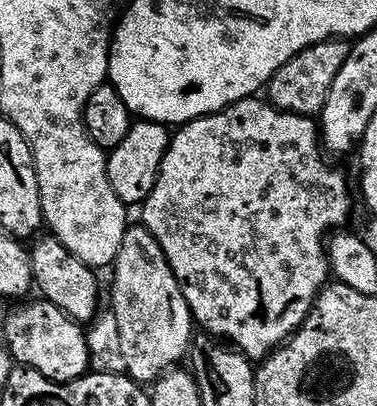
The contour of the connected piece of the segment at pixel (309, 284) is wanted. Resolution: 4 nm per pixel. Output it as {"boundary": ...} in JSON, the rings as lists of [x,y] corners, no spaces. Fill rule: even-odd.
{"boundary":[[[249,96],[245,100],[237,100],[217,112],[188,120],[170,135],[169,145],[163,154],[163,162],[159,166],[159,174],[155,178],[155,186],[151,194],[140,205],[140,223],[153,235],[155,242],[163,246],[163,254],[179,282],[179,290],[183,290],[183,298],[193,316],[194,325],[202,333],[208,334],[218,341],[228,342],[237,351],[242,352],[250,362],[260,362],[276,348],[280,348],[297,327],[307,318],[315,298],[320,294],[330,279],[329,257],[327,255],[327,237],[334,230],[346,227],[345,219],[353,208],[353,196],[349,193],[349,180],[333,164],[325,161],[319,124],[313,116],[300,116],[294,112],[284,112],[281,108],[269,103],[268,99]]]}

